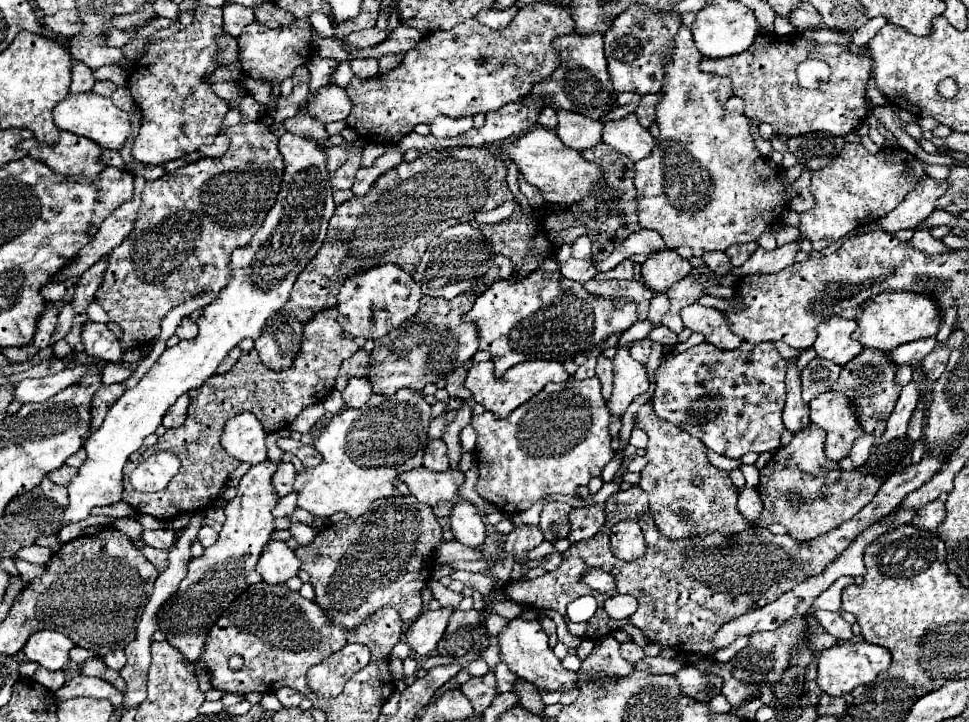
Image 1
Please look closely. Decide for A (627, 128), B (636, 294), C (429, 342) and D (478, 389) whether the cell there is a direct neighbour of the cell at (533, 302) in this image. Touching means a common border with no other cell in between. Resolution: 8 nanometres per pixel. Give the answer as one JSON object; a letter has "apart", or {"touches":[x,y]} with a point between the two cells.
{"A":"apart","B":{"touches":[614,299]},"C":{"touches":[473,323]},"D":{"touches":[520,363]}}

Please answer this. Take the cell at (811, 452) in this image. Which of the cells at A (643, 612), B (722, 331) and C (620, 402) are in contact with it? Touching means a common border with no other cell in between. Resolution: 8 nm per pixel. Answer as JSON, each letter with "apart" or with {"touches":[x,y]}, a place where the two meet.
{"A":{"touches":[843,522]},"B":"apart","C":"apart"}

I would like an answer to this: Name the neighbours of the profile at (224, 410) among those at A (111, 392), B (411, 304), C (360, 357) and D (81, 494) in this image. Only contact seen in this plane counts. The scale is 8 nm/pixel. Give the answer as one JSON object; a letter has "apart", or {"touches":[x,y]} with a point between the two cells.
{"A":"apart","B":{"touches":[337,319]},"C":{"touches":[340,365]},"D":{"touches":[122,481]}}

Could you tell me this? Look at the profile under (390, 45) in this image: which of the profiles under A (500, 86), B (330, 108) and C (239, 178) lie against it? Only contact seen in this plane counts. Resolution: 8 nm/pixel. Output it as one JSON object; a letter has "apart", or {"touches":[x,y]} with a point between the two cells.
{"A":{"touches":[413,47]},"B":"apart","C":"apart"}

